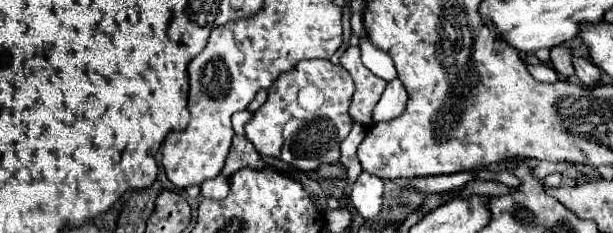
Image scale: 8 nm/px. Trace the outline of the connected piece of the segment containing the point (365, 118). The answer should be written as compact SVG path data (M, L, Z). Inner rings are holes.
M349 46L345 54L341 56L341 66L351 74L355 82L355 94L349 108L349 116L353 122L371 128L375 124L373 110L387 86L387 82L379 76L375 76L365 64L361 62L361 50L359 46Z

